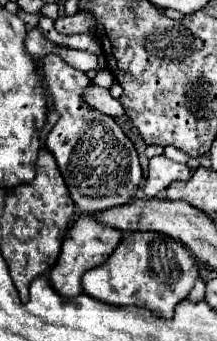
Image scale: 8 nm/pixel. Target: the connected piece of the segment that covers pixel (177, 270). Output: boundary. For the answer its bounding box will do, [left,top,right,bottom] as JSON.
[81,231,199,317]

